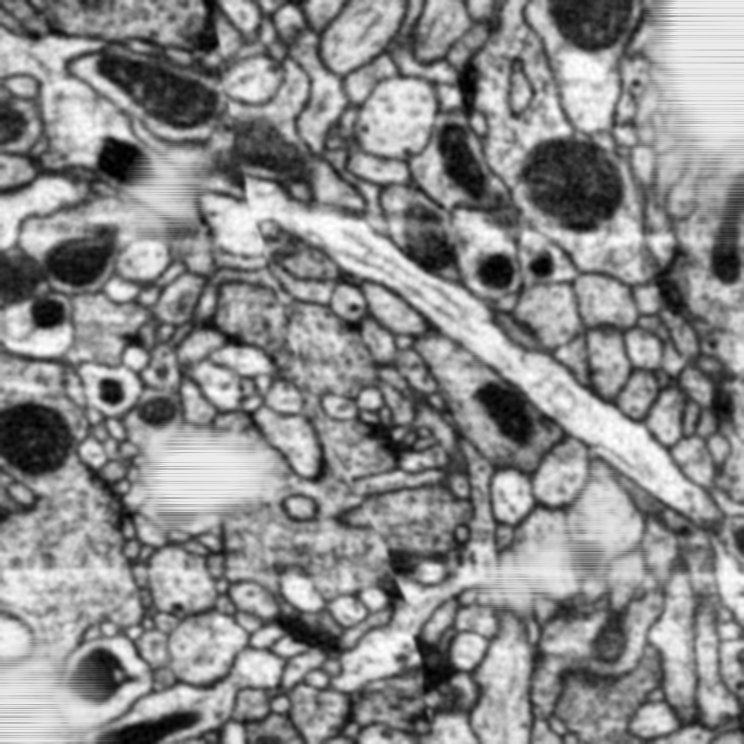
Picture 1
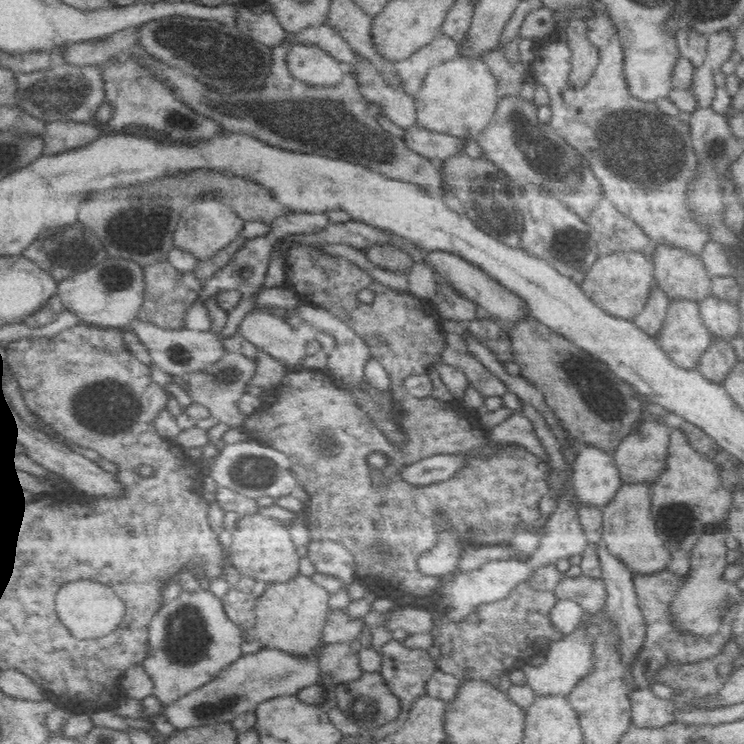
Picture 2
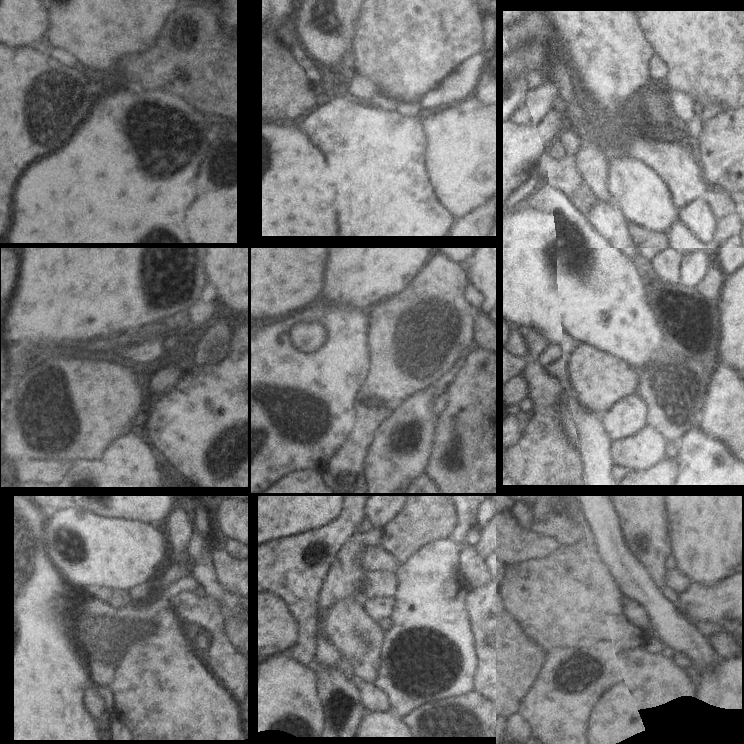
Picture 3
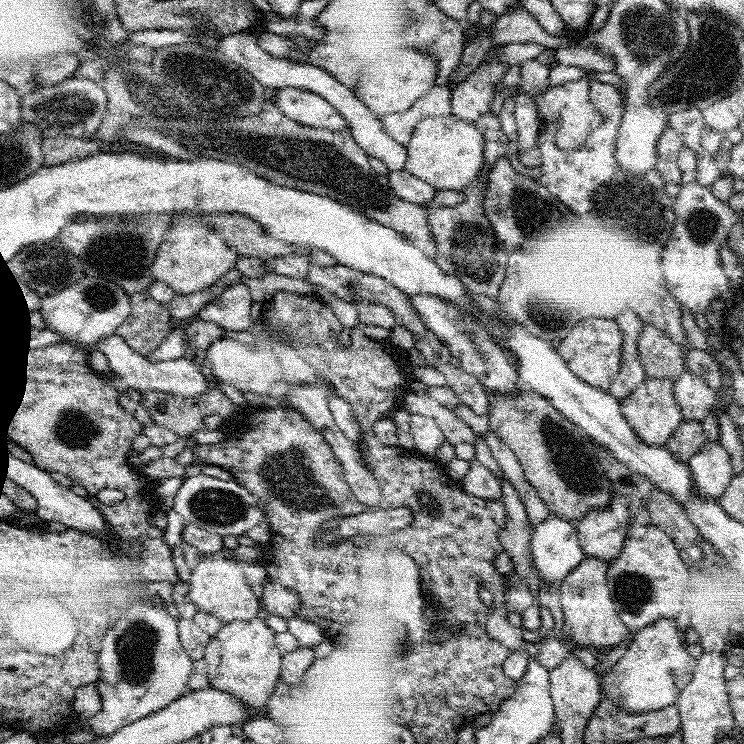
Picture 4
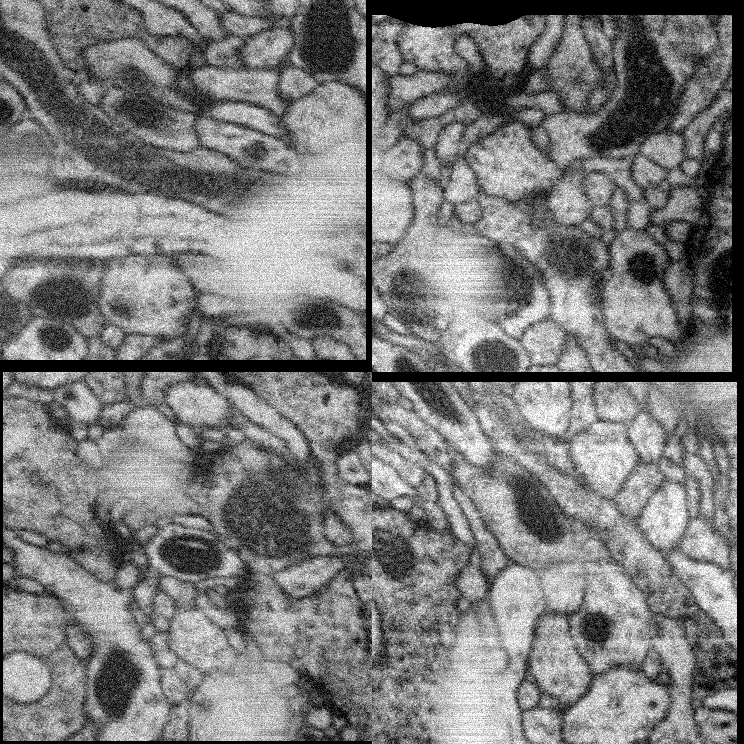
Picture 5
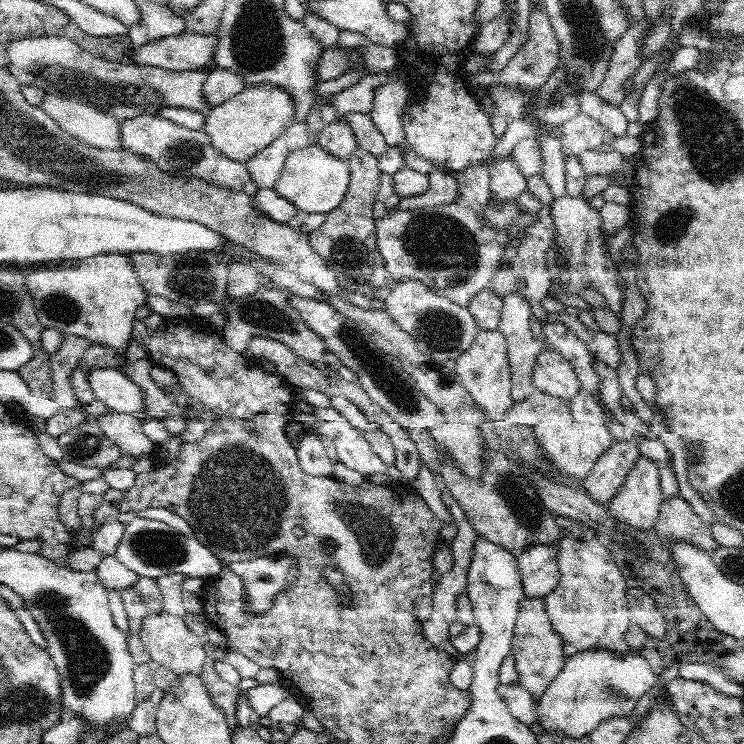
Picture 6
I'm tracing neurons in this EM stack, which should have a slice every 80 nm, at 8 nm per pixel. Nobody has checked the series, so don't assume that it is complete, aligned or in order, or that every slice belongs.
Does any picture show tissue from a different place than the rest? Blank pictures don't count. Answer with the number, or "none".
3

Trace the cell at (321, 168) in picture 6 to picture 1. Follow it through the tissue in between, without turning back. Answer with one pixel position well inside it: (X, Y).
(397, 121)

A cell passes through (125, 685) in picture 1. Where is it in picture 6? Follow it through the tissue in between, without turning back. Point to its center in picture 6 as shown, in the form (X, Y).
(92, 658)

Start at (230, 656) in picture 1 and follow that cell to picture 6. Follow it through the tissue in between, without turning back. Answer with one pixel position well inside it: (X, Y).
(197, 732)

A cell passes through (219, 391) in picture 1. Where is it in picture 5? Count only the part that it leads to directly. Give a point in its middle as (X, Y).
(200, 406)

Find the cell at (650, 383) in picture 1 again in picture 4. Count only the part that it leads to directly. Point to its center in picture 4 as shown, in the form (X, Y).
(689, 437)

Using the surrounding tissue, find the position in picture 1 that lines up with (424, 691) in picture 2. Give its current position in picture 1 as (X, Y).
(335, 738)

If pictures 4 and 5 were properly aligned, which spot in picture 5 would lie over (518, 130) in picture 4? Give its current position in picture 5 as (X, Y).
(456, 180)

